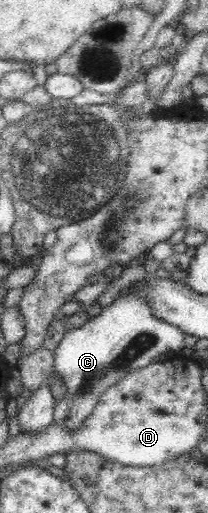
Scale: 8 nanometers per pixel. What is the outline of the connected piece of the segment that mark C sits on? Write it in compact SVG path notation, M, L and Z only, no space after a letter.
M136 288L125 296L122 294L111 305L103 307L99 314L89 318L82 327L65 331L53 350L53 369L66 386L65 396L54 399L47 383L33 391L17 414L19 433L34 433L50 424L76 431L109 387L122 381L130 371L151 364L156 357L182 349L184 337L178 327L154 316L142 288Z

